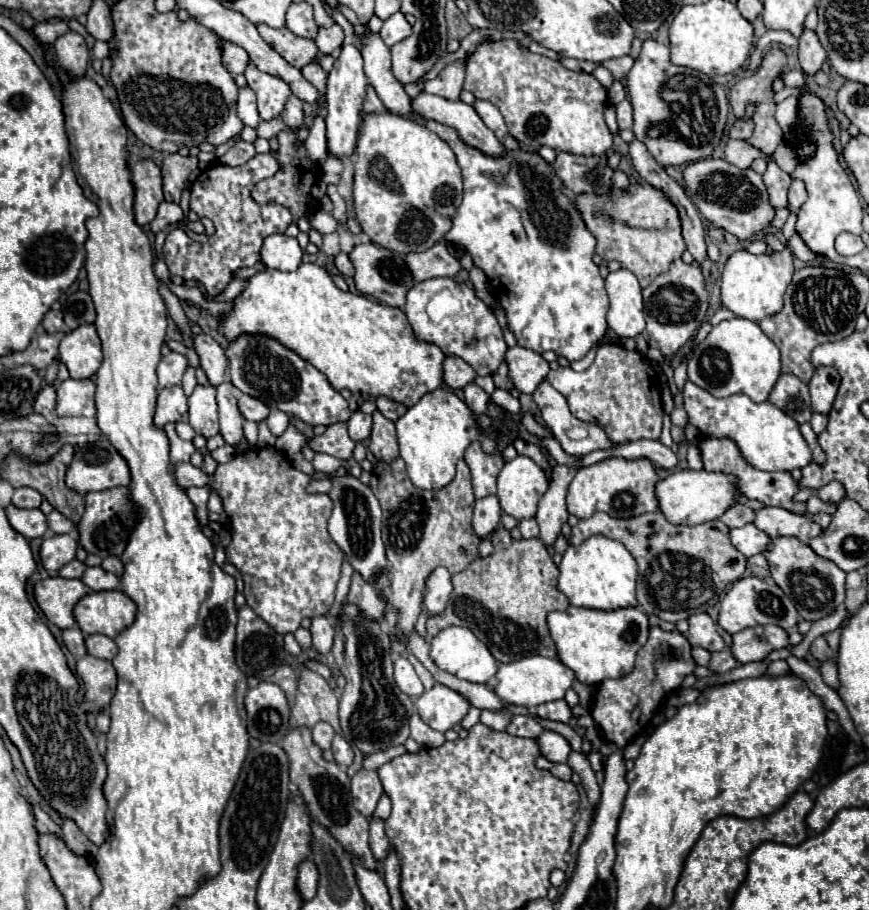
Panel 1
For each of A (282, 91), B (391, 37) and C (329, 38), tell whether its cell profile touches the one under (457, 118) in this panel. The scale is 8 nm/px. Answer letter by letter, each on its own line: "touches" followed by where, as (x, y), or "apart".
A: apart
B: apart
C: apart

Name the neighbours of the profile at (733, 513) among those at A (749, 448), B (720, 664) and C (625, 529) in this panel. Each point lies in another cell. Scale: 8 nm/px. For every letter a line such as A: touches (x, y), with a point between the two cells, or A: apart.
A: apart
B: apart
C: touches (724, 523)

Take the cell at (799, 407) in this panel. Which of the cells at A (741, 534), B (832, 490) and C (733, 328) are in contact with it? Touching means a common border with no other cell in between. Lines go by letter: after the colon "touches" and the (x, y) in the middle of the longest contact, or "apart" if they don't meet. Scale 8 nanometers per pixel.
A: apart
B: apart
C: touches (772, 386)

